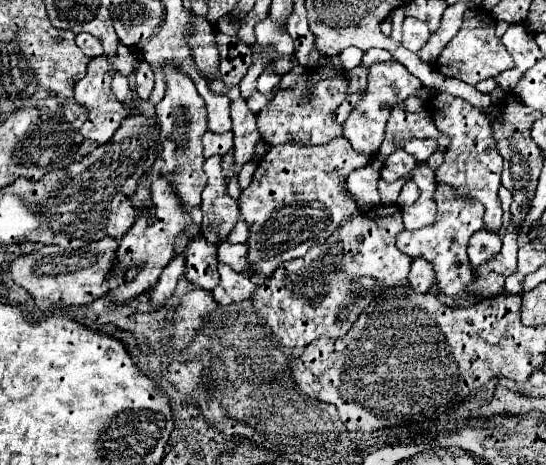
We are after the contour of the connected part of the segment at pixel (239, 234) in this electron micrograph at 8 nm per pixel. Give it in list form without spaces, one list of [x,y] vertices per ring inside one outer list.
[[[241,219],[241,221],[235,225],[235,229],[229,233],[227,241],[231,241],[231,243],[245,243],[247,237],[249,237],[249,225]]]

